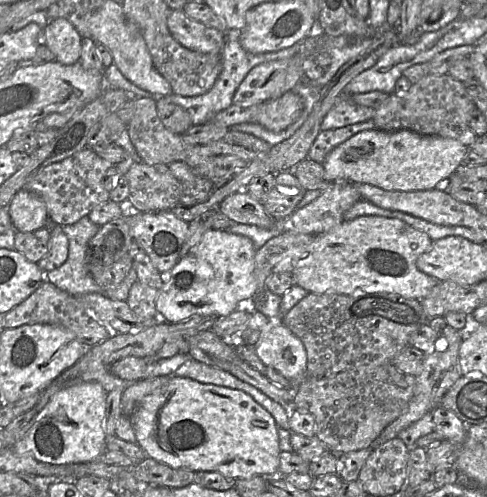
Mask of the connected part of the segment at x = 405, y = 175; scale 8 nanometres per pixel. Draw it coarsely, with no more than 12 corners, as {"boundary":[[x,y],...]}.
{"boundary":[[410,130],[358,132],[325,178],[385,190],[440,187],[469,151]]}

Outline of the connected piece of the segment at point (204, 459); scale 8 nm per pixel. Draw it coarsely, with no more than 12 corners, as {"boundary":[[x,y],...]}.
{"boundary":[[172,375],[132,415],[147,456],[280,473],[278,425],[242,390]]}

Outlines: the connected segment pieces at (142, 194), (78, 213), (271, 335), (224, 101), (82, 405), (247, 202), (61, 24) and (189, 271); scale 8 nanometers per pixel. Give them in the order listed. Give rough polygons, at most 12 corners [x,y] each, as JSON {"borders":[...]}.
{"borders":[[[134,163],[128,200],[140,212],[170,211],[181,182],[168,165]],[[86,147],[23,188],[69,225],[109,201],[115,165]],[[270,319],[254,349],[295,390],[305,379],[305,346]],[[237,31],[224,34],[222,71],[214,86],[192,97],[173,93],[193,126],[229,108],[250,70],[265,53],[242,47]],[[83,382],[53,395],[12,447],[49,464],[107,450],[107,392]],[[248,192],[229,195],[219,209],[236,223],[275,224]],[[68,20],[49,21],[45,44],[63,65],[79,62],[82,37]],[[210,229],[171,272],[166,322],[228,316],[258,293],[257,249]]]}

